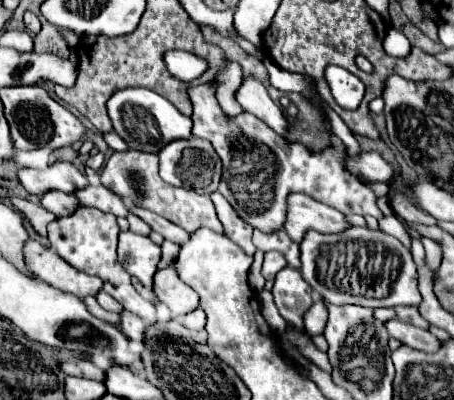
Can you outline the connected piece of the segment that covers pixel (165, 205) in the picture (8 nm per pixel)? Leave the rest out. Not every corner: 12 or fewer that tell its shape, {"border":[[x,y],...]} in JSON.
{"border":[[115,152],[101,184],[187,232],[223,234],[209,196],[157,174],[157,154]]}

